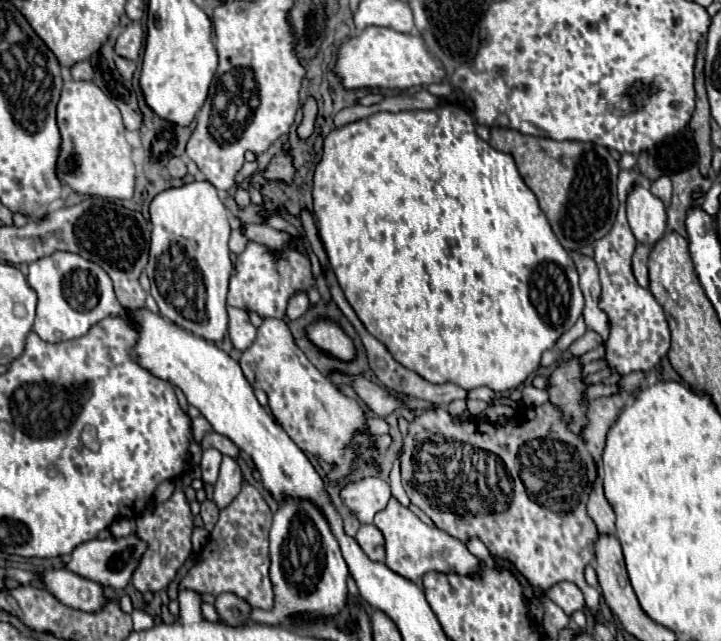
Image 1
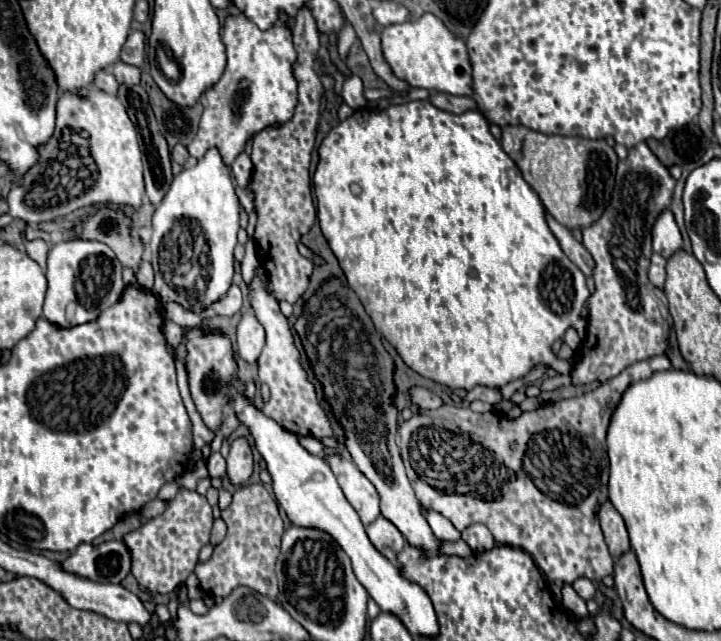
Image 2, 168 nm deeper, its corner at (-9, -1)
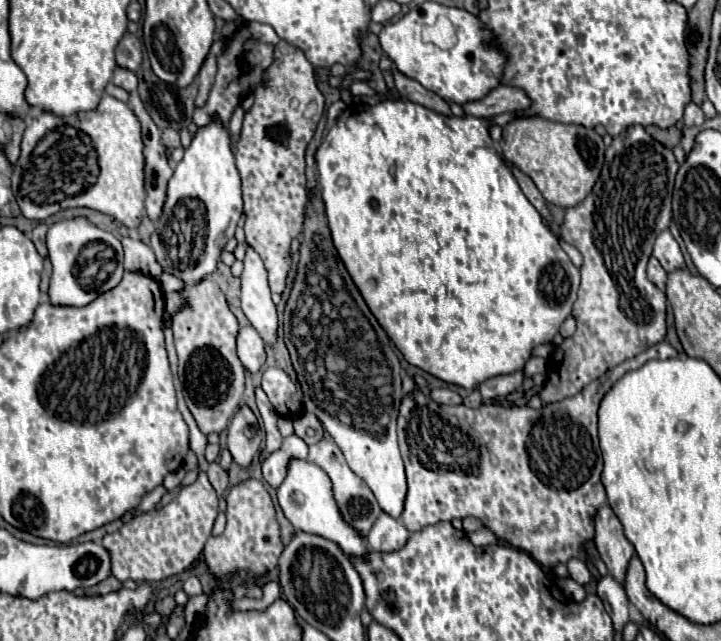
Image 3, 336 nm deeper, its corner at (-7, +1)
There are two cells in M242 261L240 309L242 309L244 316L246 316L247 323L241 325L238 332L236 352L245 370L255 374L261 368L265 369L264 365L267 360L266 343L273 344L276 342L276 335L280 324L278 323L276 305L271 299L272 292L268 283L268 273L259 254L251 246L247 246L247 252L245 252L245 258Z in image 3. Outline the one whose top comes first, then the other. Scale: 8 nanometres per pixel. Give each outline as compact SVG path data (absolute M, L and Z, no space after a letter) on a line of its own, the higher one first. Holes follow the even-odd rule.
M247 246L240 276L241 303L247 324L259 332L264 342L273 344L279 330L278 314L268 283L268 273L259 254Z
M247 323L241 325L236 338L236 352L241 365L251 374L259 372L261 368L265 369L266 342L252 325Z

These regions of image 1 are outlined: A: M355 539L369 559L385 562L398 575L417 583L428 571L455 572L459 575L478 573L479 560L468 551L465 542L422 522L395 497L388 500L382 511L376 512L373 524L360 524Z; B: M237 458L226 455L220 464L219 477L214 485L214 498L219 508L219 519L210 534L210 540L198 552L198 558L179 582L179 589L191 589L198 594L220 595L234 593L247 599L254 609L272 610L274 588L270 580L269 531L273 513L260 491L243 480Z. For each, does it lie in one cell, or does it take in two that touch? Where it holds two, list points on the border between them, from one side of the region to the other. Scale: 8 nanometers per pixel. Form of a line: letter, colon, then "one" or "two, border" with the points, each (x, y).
A: two, border (373, 523), (383, 536), (385, 561)
B: two, border (243, 480), (235, 497), (219, 509)

